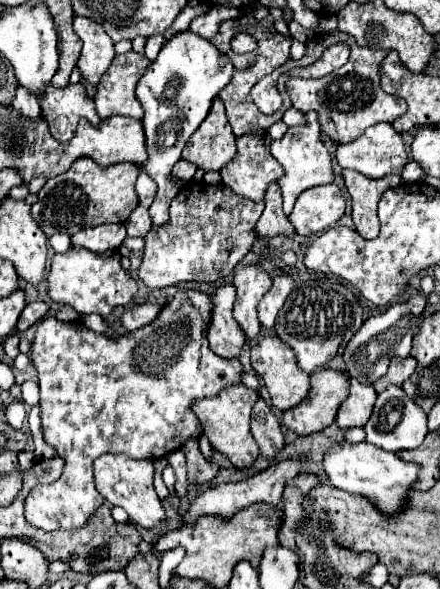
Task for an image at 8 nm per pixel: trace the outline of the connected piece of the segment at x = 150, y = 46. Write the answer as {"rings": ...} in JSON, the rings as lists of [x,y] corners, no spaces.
{"rings":[[[153,35],[152,37],[147,38],[144,55],[151,61],[155,61],[162,45],[165,42],[162,35]]]}

